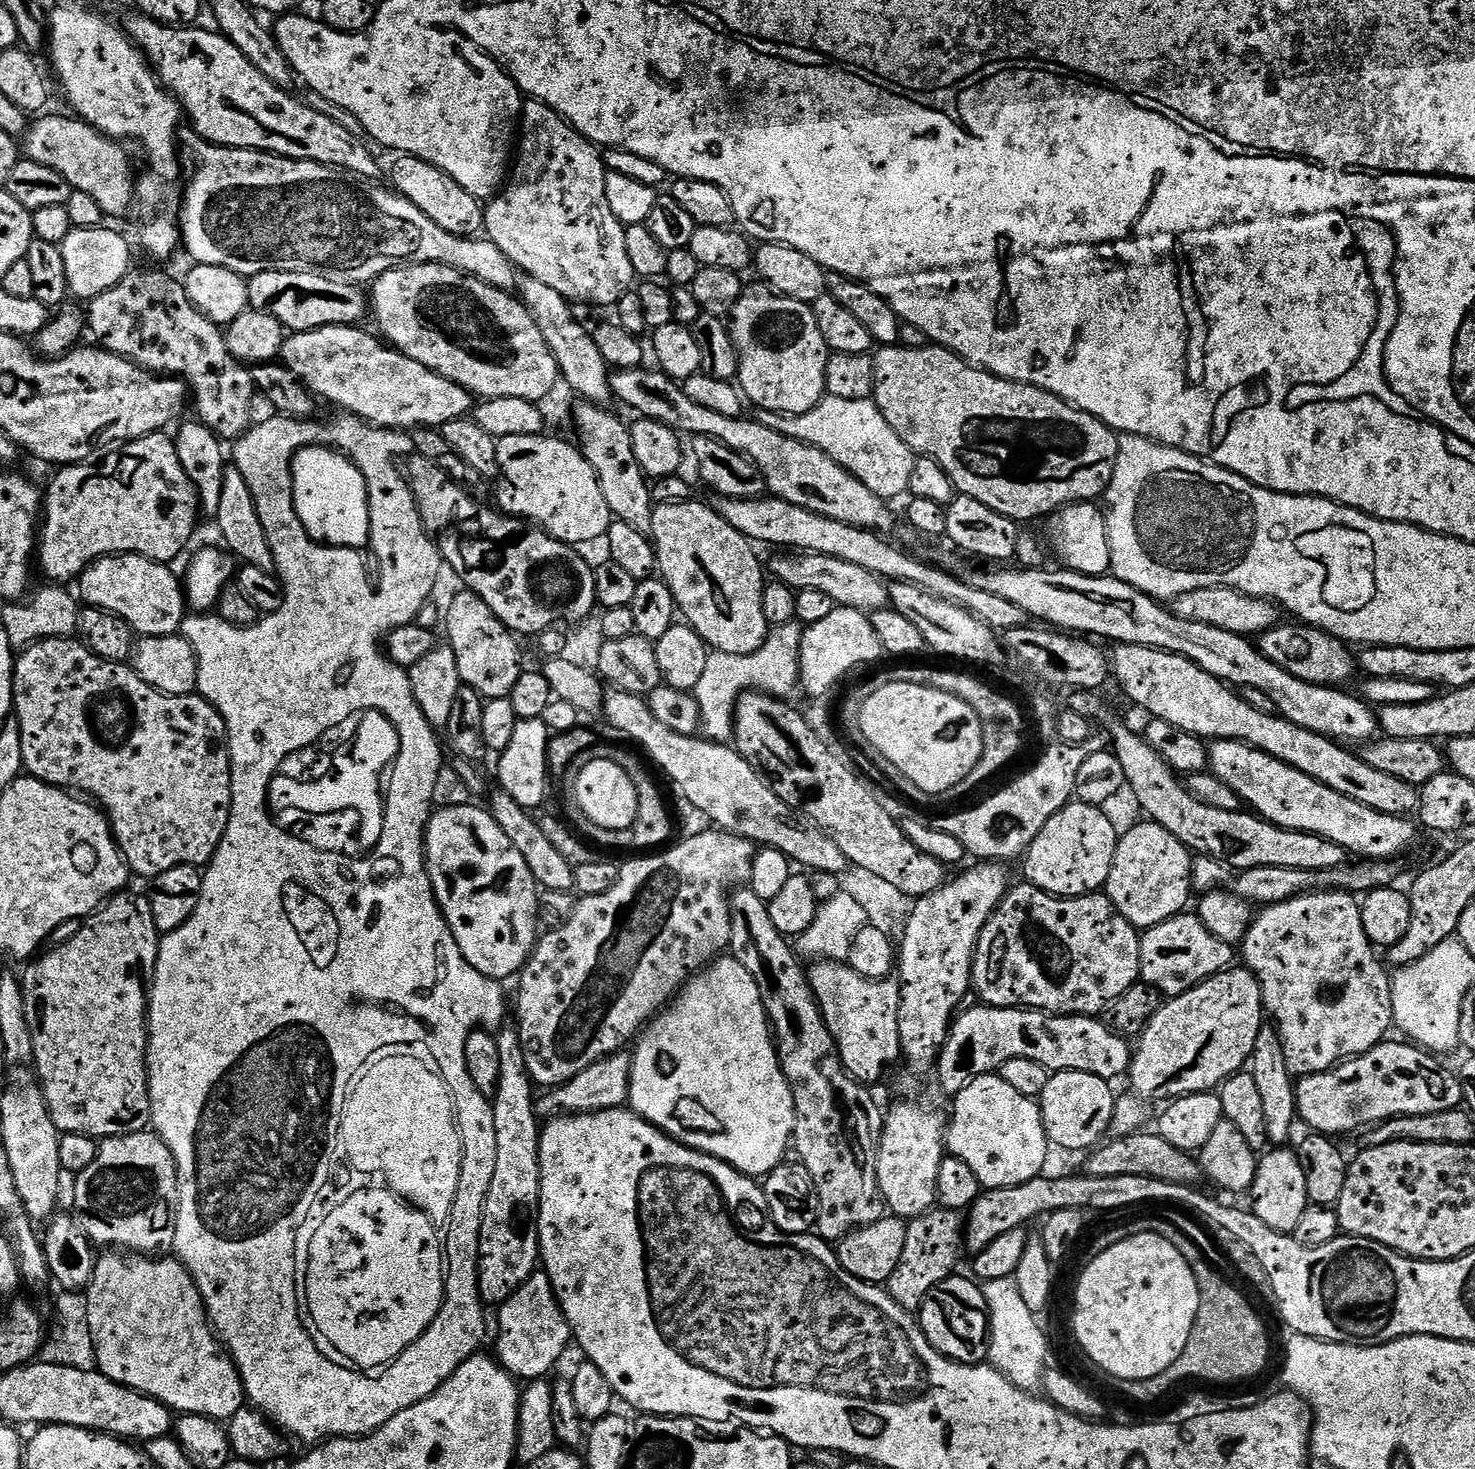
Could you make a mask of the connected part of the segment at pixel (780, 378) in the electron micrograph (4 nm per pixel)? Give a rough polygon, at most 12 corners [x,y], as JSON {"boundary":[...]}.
{"boundary":[[745,287],[730,313],[757,409],[814,410],[830,355],[811,304]]}

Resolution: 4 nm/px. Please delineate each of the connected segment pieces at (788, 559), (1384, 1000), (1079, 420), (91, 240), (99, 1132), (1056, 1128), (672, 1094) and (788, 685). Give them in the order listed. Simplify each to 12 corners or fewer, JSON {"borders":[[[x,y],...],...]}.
{"borders":[[[817,552],[776,554],[773,581],[822,590],[841,608],[889,607],[880,577]],[[1339,890],[1261,907],[1243,967],[1293,1077],[1393,1027],[1392,978]],[[884,346],[882,418],[1023,522],[1103,497],[1120,436],[949,348]],[[72,227],[59,244],[73,297],[90,302],[127,276],[128,240]],[[121,894],[22,975],[54,1126],[152,1122],[161,933]],[[1051,1073],[1038,1098],[1049,1145],[1081,1154],[1109,1135],[1109,1081]],[[713,960],[643,1029],[631,1111],[763,1178],[792,1088],[758,982]],[[805,625],[754,654],[709,651],[694,689],[709,740],[734,736],[736,699],[797,691]]]}

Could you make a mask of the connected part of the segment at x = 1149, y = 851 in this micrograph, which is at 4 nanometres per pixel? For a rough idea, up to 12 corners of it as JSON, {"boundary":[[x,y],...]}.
{"boundary":[[1160,824],[1116,842],[1106,895],[1137,930],[1181,915],[1193,853]]}

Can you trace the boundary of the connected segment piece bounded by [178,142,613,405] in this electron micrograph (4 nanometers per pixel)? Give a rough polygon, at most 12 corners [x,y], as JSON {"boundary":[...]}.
{"boundary":[[201,143],[195,263],[367,285],[444,264],[515,294],[585,401],[613,399],[573,305],[380,182]]}

